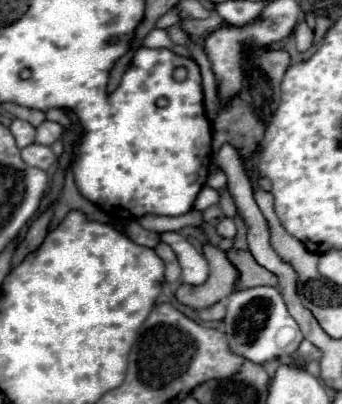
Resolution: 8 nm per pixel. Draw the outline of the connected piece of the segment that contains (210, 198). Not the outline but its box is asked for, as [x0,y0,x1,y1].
[196,186,218,210]

